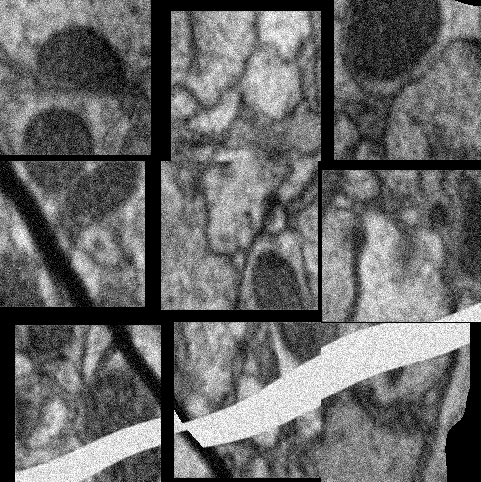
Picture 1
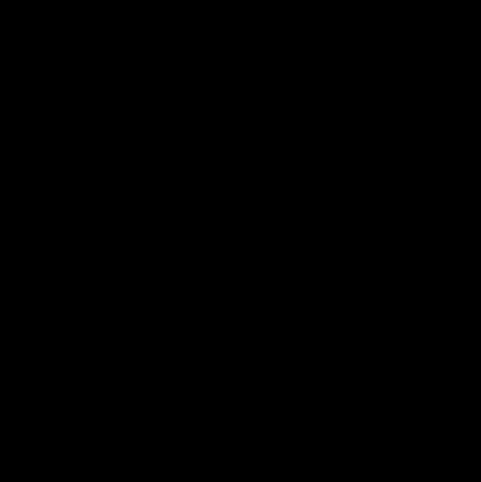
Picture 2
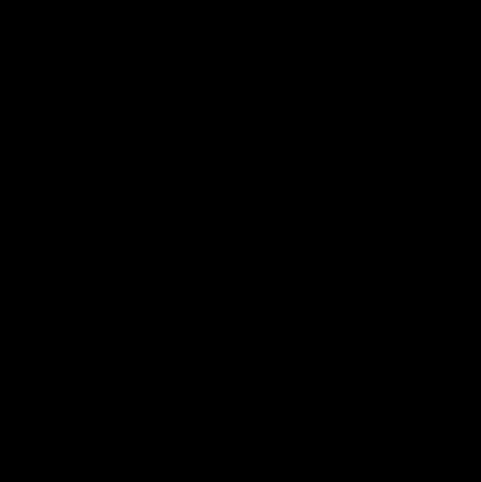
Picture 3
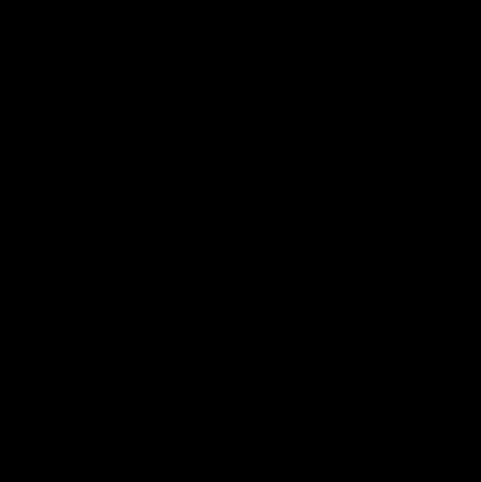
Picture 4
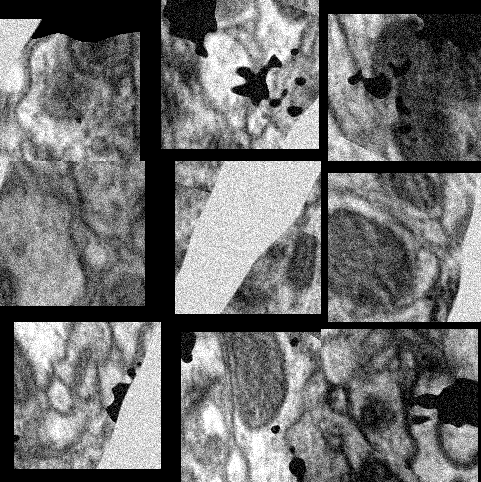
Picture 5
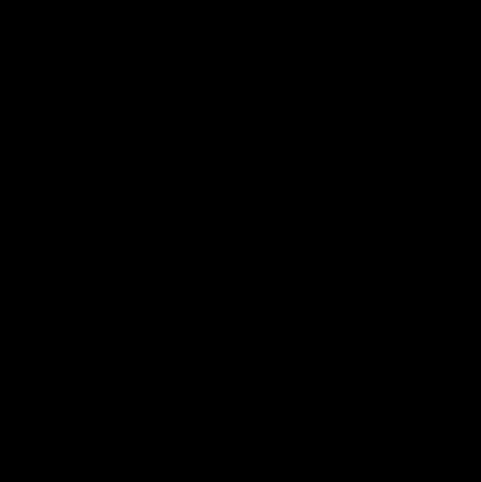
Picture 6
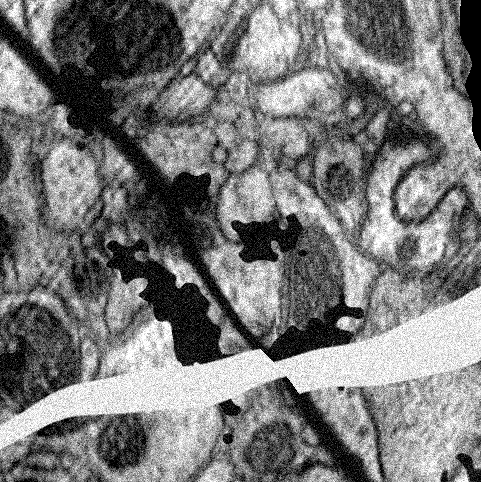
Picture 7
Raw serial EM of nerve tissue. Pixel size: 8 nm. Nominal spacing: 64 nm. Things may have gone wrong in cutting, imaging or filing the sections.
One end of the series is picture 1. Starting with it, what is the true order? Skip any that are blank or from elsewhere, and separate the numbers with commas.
1, 5, 7

